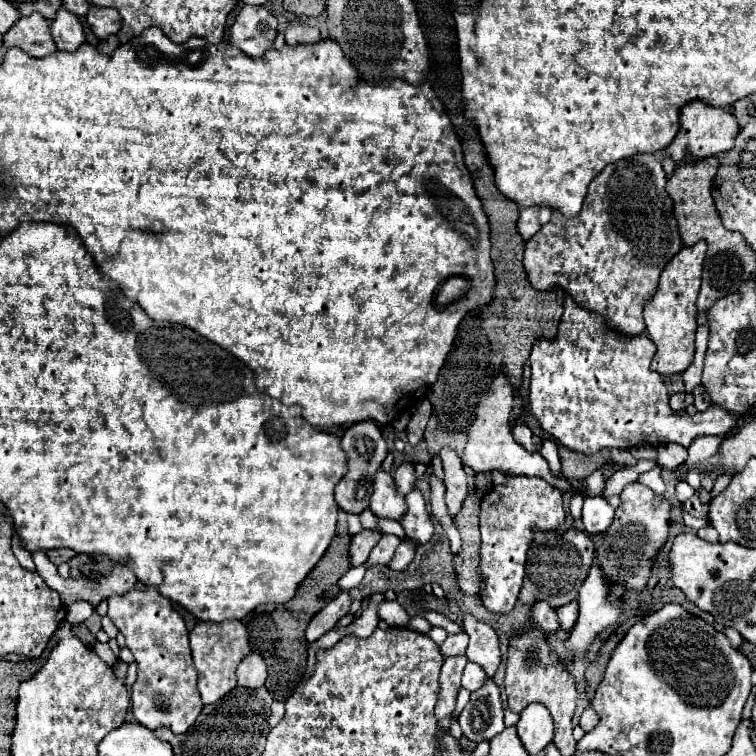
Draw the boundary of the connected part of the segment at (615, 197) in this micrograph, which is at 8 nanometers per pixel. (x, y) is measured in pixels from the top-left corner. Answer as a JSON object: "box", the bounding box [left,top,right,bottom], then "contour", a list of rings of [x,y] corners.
{"box":[524,154,682,336],"contour":[[[636,154],[608,164],[592,182],[584,206],[576,218],[566,218],[560,212],[552,212],[548,224],[526,242],[524,268],[534,290],[548,292],[562,288],[580,308],[600,314],[610,330],[624,336],[642,336],[646,324],[642,310],[646,300],[652,298],[658,286],[664,266],[682,250],[682,238],[678,232],[674,202],[666,192],[666,174],[656,154]]]}

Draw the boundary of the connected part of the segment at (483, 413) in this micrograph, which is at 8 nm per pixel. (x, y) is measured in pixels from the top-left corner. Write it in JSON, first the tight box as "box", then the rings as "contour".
{"box":[464,376,586,494],"contour":[[[496,376],[492,380],[492,386],[486,394],[480,394],[476,406],[476,420],[472,426],[468,426],[468,442],[464,450],[464,464],[468,464],[474,472],[502,472],[508,476],[528,476],[528,478],[544,478],[552,486],[556,486],[562,492],[574,492],[574,494],[586,494],[586,482],[572,484],[564,474],[554,474],[546,460],[542,458],[540,452],[528,452],[524,450],[514,438],[512,438],[512,406],[514,406],[514,396],[512,396],[512,386],[504,376]]]}

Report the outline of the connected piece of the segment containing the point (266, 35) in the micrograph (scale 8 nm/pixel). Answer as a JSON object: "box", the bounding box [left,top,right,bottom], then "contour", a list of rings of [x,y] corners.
{"box":[228,6,278,58],"contour":[[[244,6],[230,28],[228,40],[250,58],[260,58],[264,50],[272,48],[276,28],[278,20],[270,10],[264,6]]]}

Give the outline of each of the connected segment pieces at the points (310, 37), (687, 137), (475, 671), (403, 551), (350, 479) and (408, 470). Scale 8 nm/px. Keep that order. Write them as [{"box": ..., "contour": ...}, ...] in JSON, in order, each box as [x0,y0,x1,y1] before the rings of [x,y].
[{"box":[286,22,320,46],"contour":[[[290,22],[286,26],[286,44],[288,46],[298,46],[298,44],[308,44],[308,42],[318,42],[320,40],[320,32],[316,26],[306,26],[300,22]]]},{"box":[664,100,740,164],"contour":[[[694,100],[692,104],[686,104],[680,108],[680,130],[672,140],[672,144],[664,150],[664,156],[672,158],[676,164],[720,156],[734,146],[734,138],[738,132],[740,132],[738,122],[730,112]]]},{"box":[462,662,488,692],"contour":[[[468,662],[468,664],[466,664],[466,668],[464,668],[462,686],[464,686],[464,688],[468,688],[470,692],[472,692],[472,690],[478,690],[478,688],[480,688],[480,684],[484,684],[484,678],[488,678],[488,676],[484,674],[484,670],[482,670],[478,664]]]},{"box":[388,540,417,570],"contour":[[[405,540],[400,542],[400,546],[396,548],[394,558],[388,562],[388,566],[392,570],[406,570],[406,566],[412,562],[416,553],[417,544],[412,540]]]},{"box":[336,420,388,514],"contour":[[[368,420],[368,422],[358,422],[346,430],[346,434],[342,436],[342,448],[348,454],[348,474],[336,486],[336,502],[344,512],[360,514],[370,506],[372,480],[388,454],[388,446],[386,446],[386,440],[382,438],[378,424]]]},{"box":[394,462,416,494],"contour":[[[402,462],[398,466],[398,470],[394,472],[394,480],[396,480],[396,486],[402,494],[408,494],[412,488],[414,488],[414,480],[416,480],[416,474],[414,474],[414,462]]]}]

